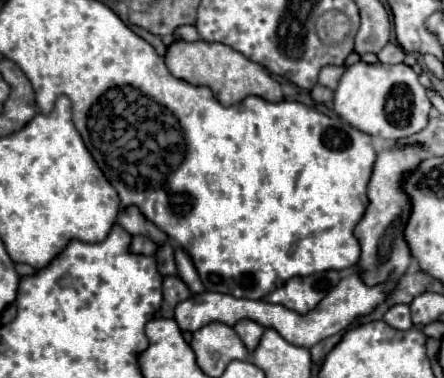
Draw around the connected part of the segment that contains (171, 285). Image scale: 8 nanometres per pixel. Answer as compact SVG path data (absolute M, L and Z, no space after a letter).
M164 277L162 281L162 307L160 307L160 315L162 317L172 317L174 315L174 307L190 297L190 291L186 287L186 283L182 283L180 277Z

